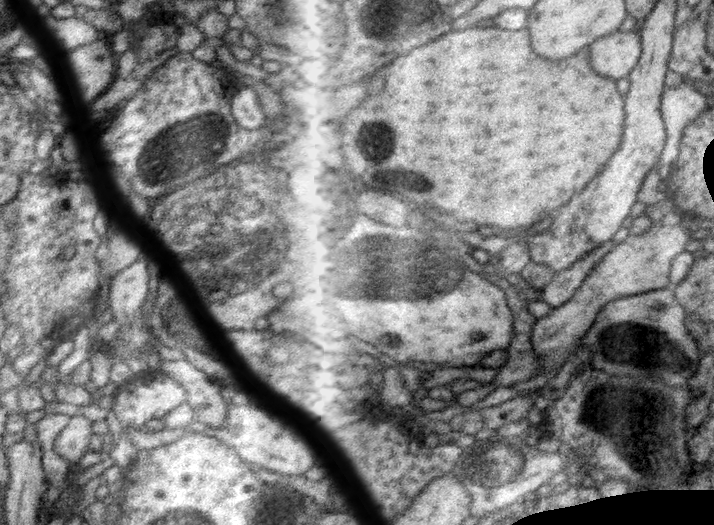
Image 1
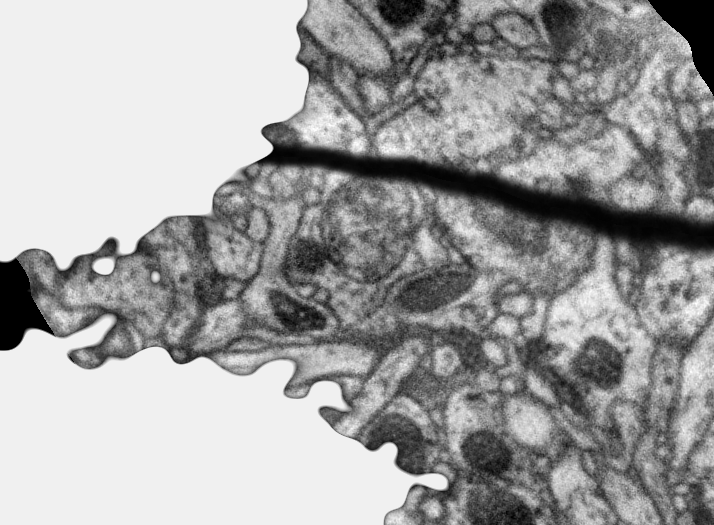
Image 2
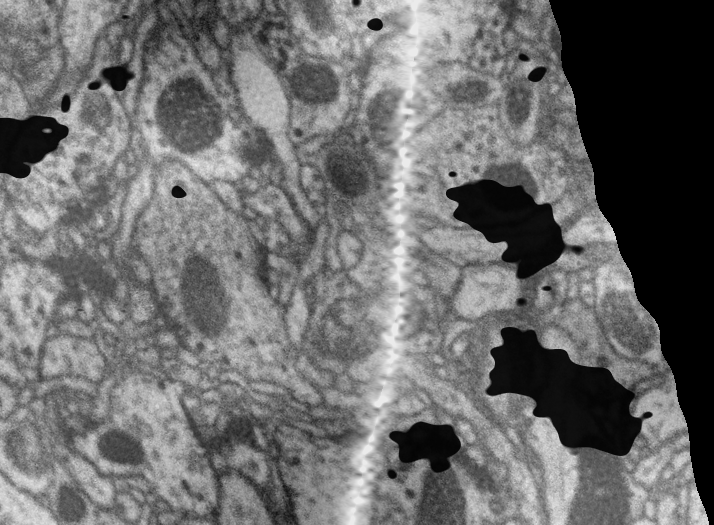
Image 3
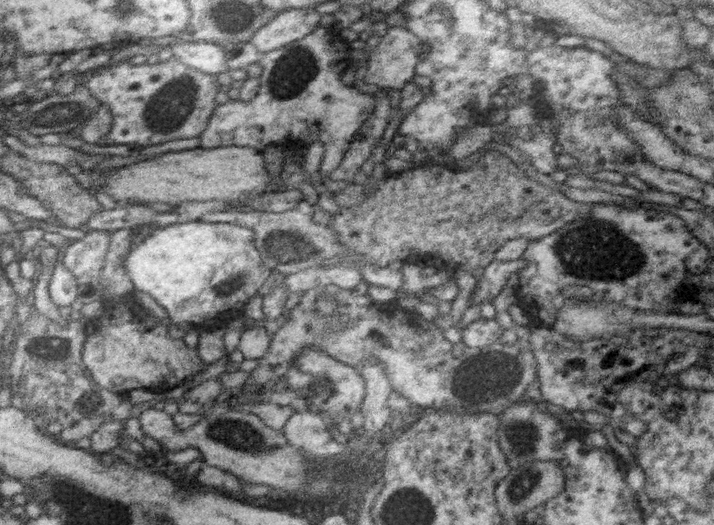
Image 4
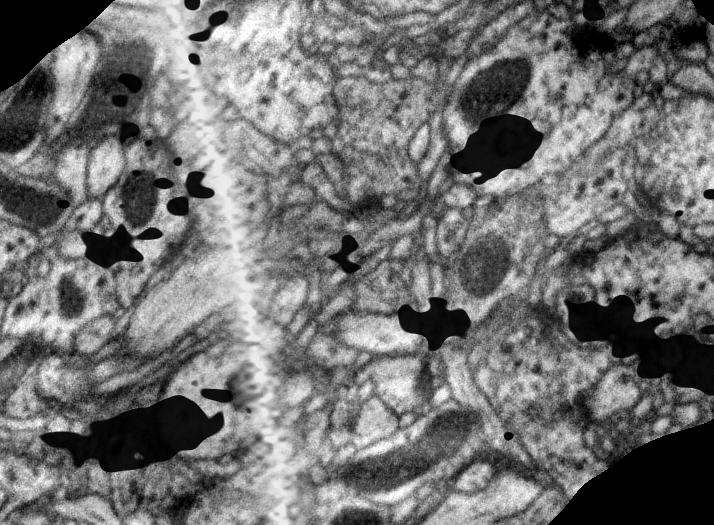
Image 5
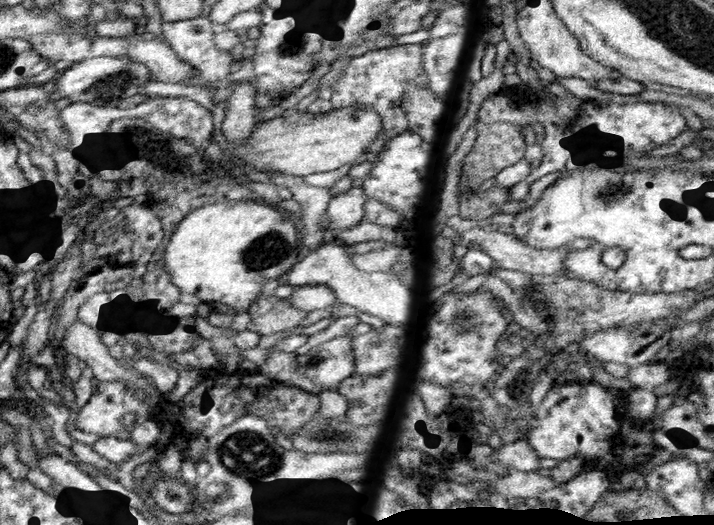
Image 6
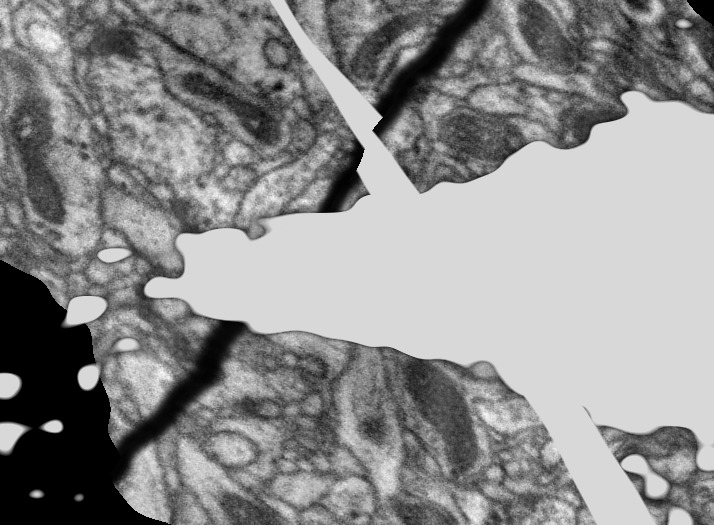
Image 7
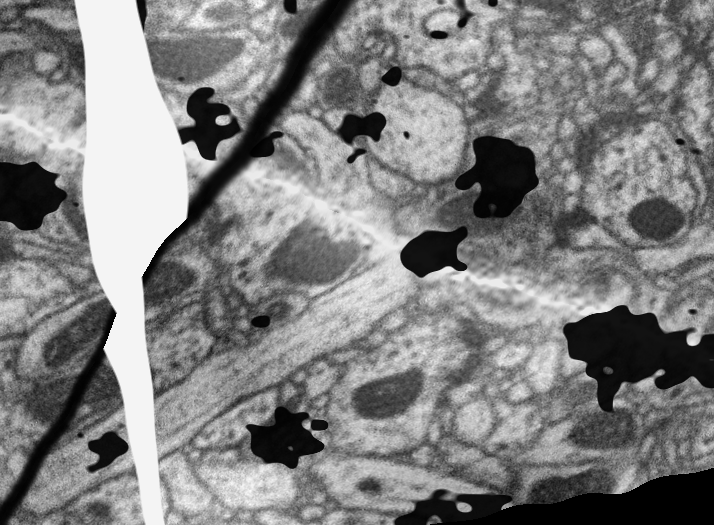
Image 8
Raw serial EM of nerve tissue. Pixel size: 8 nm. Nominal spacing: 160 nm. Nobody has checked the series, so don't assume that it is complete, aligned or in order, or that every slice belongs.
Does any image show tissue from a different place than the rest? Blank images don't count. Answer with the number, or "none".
1

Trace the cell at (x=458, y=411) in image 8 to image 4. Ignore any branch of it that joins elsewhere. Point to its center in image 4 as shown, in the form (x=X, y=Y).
(x=292, y=26)

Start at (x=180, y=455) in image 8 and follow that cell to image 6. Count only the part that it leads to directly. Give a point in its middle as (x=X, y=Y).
(x=550, y=43)

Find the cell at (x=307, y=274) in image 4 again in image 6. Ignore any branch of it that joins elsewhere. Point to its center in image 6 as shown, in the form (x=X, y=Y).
(x=346, y=210)

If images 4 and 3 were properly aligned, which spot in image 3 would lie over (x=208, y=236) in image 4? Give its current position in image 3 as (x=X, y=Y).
(x=299, y=479)

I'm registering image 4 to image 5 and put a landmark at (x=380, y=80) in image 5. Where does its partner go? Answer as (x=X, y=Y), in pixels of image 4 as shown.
(x=539, y=171)

